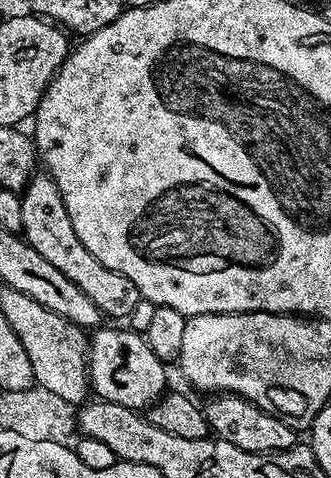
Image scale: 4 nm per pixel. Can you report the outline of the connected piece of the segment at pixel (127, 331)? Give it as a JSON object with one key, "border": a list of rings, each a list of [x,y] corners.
{"border":[[[98,327],[88,337],[88,385],[95,398],[120,403],[129,409],[149,410],[167,392],[167,366],[148,347],[145,336],[129,327]]]}

